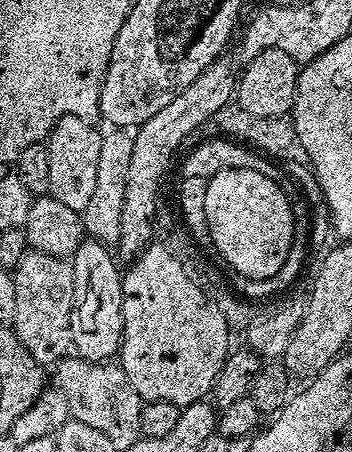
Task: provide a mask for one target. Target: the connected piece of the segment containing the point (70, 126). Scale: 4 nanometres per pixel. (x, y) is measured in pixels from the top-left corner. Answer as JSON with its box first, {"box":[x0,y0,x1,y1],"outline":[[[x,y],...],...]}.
{"box":[47,114,103,212],"outline":[[[79,114],[63,116],[47,139],[51,156],[48,193],[63,200],[67,208],[75,208],[78,212],[84,212],[87,204],[91,204],[91,196],[95,196],[95,184],[99,181],[99,148],[103,134],[89,121],[88,117]]]}

